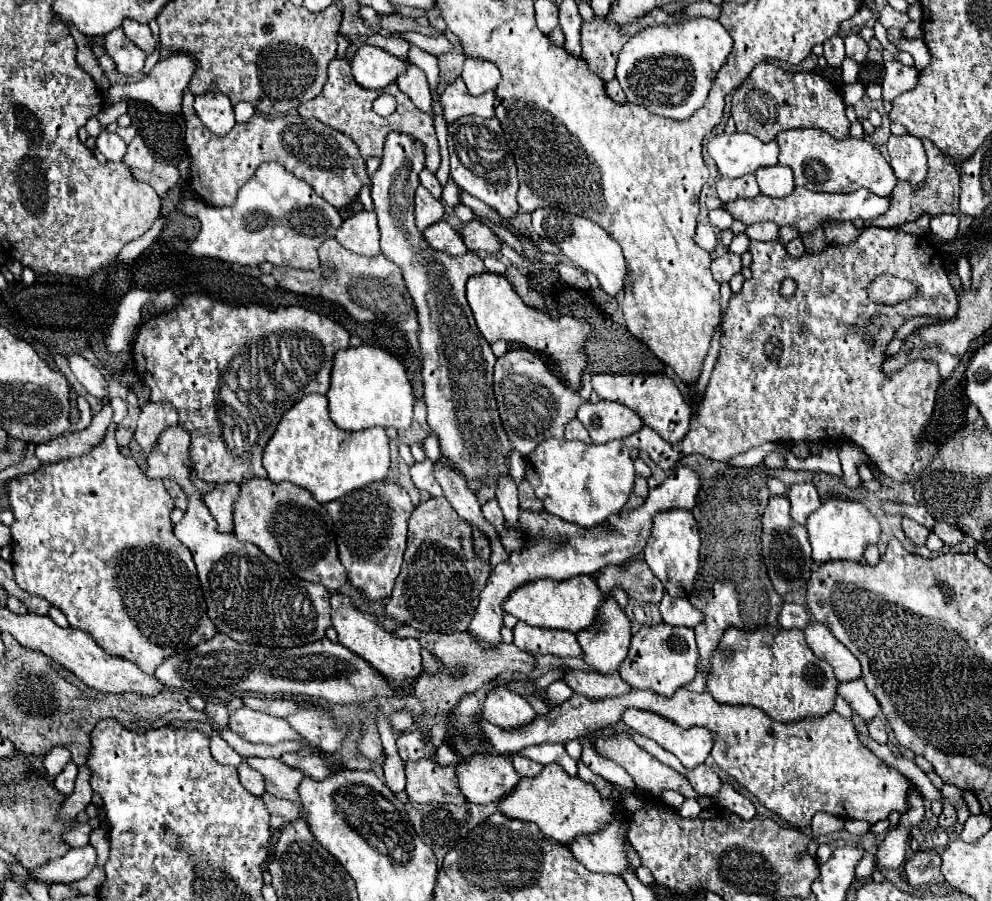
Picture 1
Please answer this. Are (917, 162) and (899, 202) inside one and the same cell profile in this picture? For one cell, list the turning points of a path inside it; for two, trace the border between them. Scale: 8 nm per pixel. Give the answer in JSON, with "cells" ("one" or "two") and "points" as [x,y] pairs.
{"cells":"two","points":[[907,185],[912,187],[918,187],[925,181],[925,176],[927,175],[927,155],[925,154],[922,139]]}

